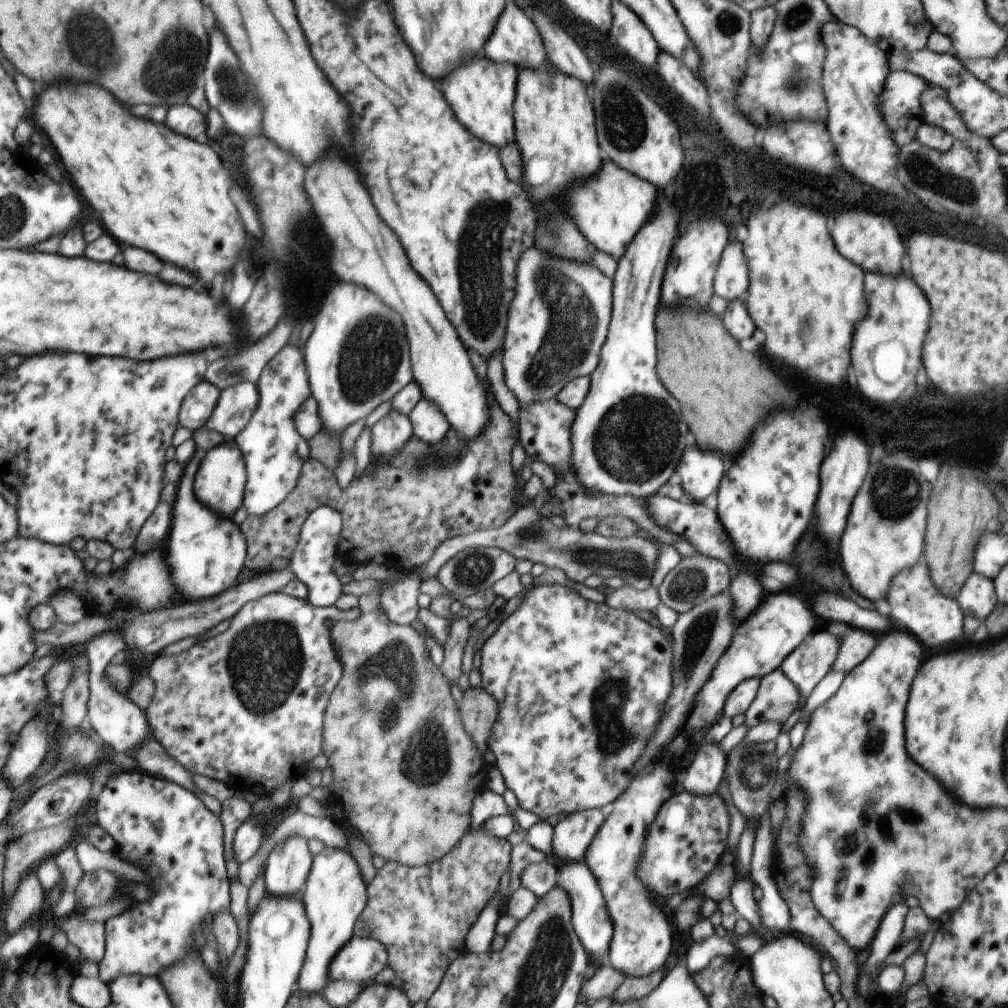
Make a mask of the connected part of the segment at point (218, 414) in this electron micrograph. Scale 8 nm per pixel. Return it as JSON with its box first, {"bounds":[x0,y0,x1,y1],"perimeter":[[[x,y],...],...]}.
{"bounds":[205,382,259,440],"perimeter":[[[243,382],[222,393],[205,427],[235,440],[247,428],[259,406],[259,390],[253,382]]]}

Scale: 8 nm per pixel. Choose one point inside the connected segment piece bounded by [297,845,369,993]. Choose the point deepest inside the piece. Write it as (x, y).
(335, 894)

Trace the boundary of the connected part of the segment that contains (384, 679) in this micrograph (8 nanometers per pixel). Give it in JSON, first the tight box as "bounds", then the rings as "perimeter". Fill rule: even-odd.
{"bounds":[322,591,487,866],"perimeter":[[[377,591],[362,594],[358,597],[359,603],[357,606],[361,616],[354,621],[341,621],[332,630],[336,653],[344,665],[344,675],[341,677],[340,683],[335,687],[332,699],[329,701],[327,711],[325,711],[322,752],[327,756],[330,767],[335,768],[335,788],[349,788],[349,822],[347,825],[359,831],[360,838],[363,838],[362,841],[368,846],[370,852],[374,852],[377,856],[383,856],[385,861],[393,861],[402,865],[405,864],[405,866],[421,866],[421,864],[429,864],[429,862],[445,856],[457,844],[457,840],[461,840],[465,830],[469,828],[469,822],[471,822],[469,810],[471,810],[471,802],[473,802],[473,798],[477,794],[477,788],[486,789],[487,764],[480,755],[477,744],[474,743],[474,740],[470,738],[465,730],[464,725],[461,723],[455,724],[460,712],[457,712],[459,707],[453,704],[451,694],[449,694],[451,718],[449,716],[434,715],[433,712],[437,712],[437,704],[429,704],[429,700],[425,700],[425,696],[421,696],[421,692],[429,690],[429,680],[433,680],[433,676],[441,676],[441,688],[445,688],[448,680],[445,677],[443,678],[444,674],[440,671],[440,668],[429,659],[429,652],[419,633],[409,625],[399,626],[392,623],[388,620],[387,614],[381,612],[380,595]],[[355,744],[361,746],[361,756],[359,758],[353,756]]]}

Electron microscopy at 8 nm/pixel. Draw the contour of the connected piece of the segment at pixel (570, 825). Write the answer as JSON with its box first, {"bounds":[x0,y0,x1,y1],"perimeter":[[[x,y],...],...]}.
{"bounds":[552,807,604,861],"perimeter":[[[599,807],[561,816],[552,827],[552,853],[567,861],[583,861],[597,829],[604,821]]]}

